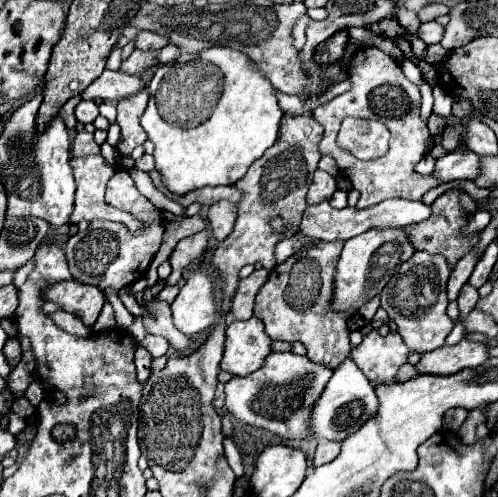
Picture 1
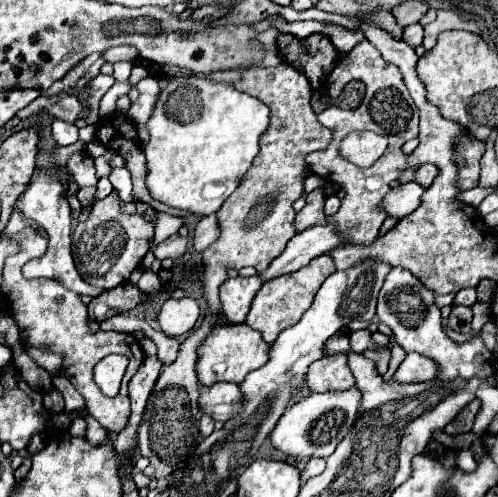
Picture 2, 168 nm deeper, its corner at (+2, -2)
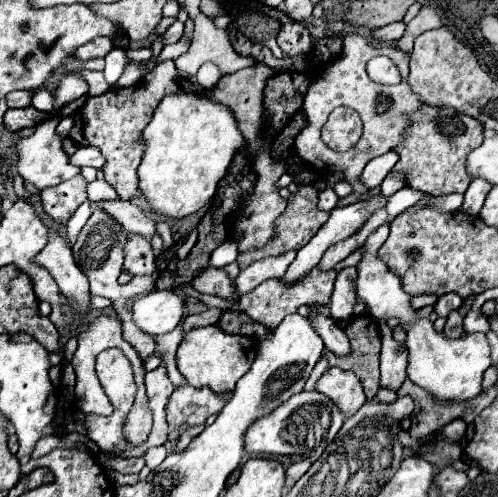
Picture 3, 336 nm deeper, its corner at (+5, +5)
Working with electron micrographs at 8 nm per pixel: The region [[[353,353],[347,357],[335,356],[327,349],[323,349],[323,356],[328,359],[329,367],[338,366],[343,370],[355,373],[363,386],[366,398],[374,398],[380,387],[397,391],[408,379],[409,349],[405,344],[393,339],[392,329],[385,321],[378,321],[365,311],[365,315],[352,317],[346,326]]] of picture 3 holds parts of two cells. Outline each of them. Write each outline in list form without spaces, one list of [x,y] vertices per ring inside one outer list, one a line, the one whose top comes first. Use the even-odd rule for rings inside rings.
[[[365,311],[365,315],[352,317],[345,331],[353,353],[340,357],[323,349],[323,356],[328,359],[329,367],[338,366],[355,373],[361,380],[366,398],[374,398],[380,389],[382,339],[379,321]]]
[[[380,321],[382,350],[380,355],[380,387],[397,391],[408,379],[409,349],[393,339],[392,329]]]

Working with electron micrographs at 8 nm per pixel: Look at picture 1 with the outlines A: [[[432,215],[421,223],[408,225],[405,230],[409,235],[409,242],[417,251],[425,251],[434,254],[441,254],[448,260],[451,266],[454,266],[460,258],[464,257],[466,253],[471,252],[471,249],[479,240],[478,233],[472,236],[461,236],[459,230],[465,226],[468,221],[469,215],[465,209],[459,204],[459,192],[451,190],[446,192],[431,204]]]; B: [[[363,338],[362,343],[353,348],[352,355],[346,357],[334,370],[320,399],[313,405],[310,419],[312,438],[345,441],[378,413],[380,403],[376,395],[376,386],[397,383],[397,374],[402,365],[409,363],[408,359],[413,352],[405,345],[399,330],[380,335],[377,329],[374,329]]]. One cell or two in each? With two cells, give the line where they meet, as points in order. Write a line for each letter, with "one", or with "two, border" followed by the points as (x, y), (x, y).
A: one
B: two, border (352, 355), (352, 359), (359, 370), (375, 386)

